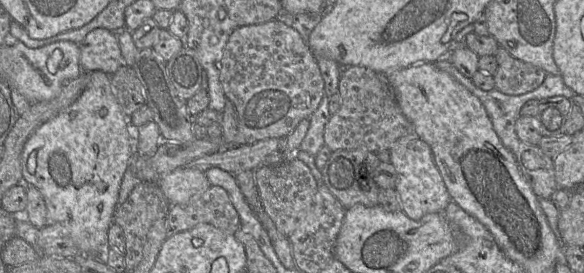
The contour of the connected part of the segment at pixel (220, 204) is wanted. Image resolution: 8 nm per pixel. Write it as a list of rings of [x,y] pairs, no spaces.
[[[211,185],[187,203],[173,205],[167,216],[166,236],[187,231],[200,223],[208,223],[228,234],[241,229],[241,220],[228,192]]]

